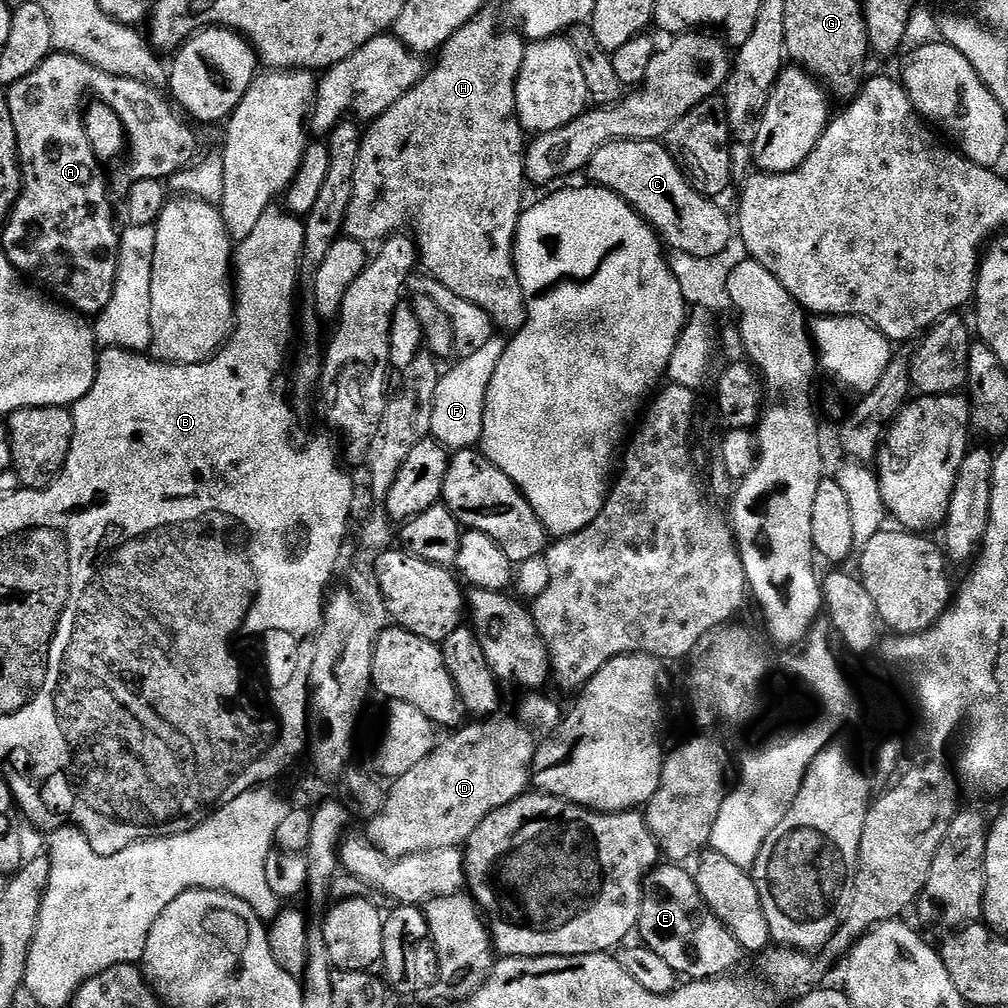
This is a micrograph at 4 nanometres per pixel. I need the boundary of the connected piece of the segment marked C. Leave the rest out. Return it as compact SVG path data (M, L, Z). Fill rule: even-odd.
M615 140L590 158L586 169L593 185L618 194L644 217L672 252L714 258L734 237L734 220L719 208L715 199L703 196L684 177L667 147L658 140Z

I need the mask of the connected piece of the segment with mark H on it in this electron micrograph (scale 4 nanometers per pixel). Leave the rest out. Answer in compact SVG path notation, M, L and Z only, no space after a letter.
M492 6L483 8L473 20L466 22L462 30L455 32L440 49L438 53L440 61L433 68L431 65L425 71L424 77L402 98L398 98L398 102L394 102L390 110L386 110L377 120L367 125L366 131L360 137L358 166L354 166L354 198L350 198L350 210L346 214L343 235L349 240L358 240L365 246L371 246L375 240L376 244L387 240L395 233L403 233L412 224L410 232L419 249L419 263L429 272L427 275L442 286L446 286L450 294L458 294L458 298L466 298L466 302L474 302L474 306L486 310L493 325L501 333L515 334L528 320L528 301L519 280L516 279L516 231L526 207L524 201L526 133L516 116L516 83L522 70L526 41L519 31L499 32L496 29L500 20L496 17L494 8Z

